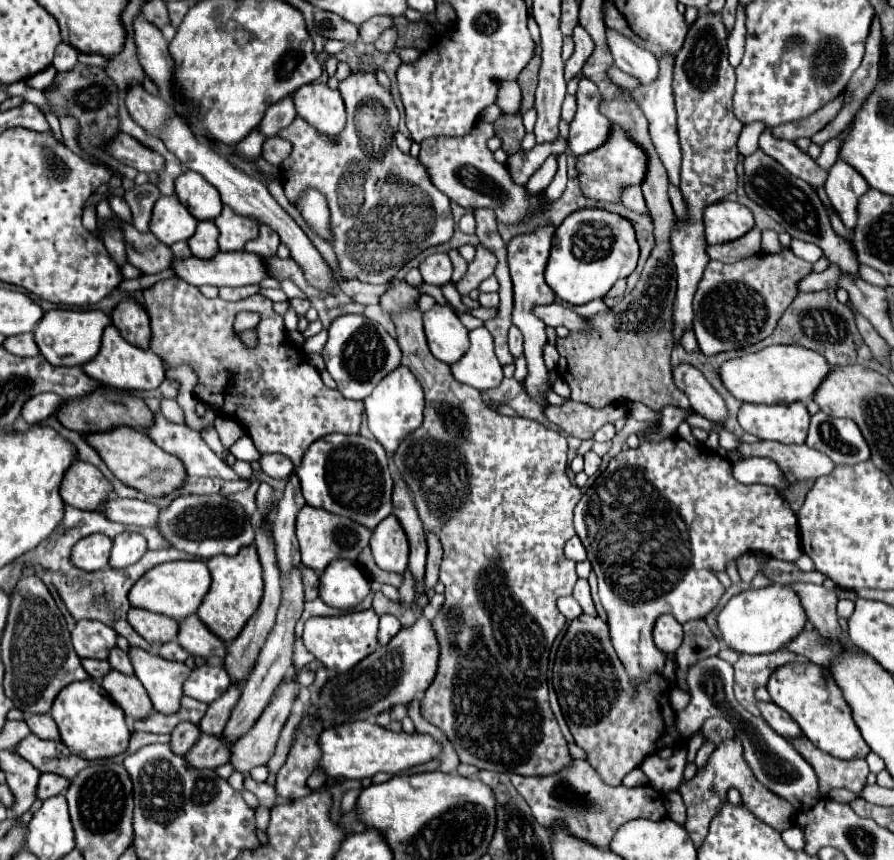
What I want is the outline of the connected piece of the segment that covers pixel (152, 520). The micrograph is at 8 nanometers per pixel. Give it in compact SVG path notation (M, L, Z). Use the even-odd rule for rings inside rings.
M107 499L99 507L101 515L123 525L141 525L141 527L157 527L159 507L149 501L139 499Z

